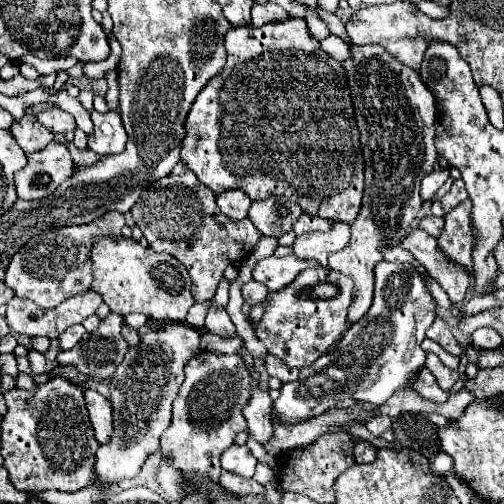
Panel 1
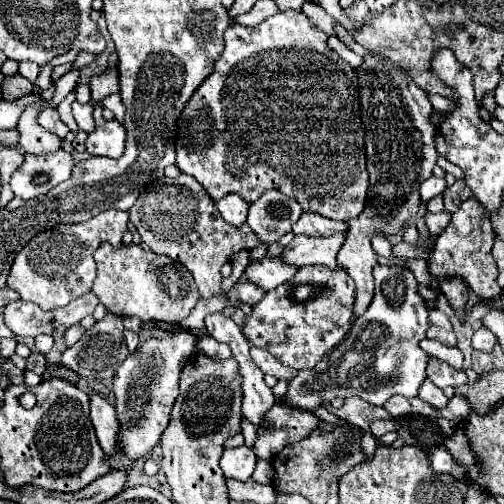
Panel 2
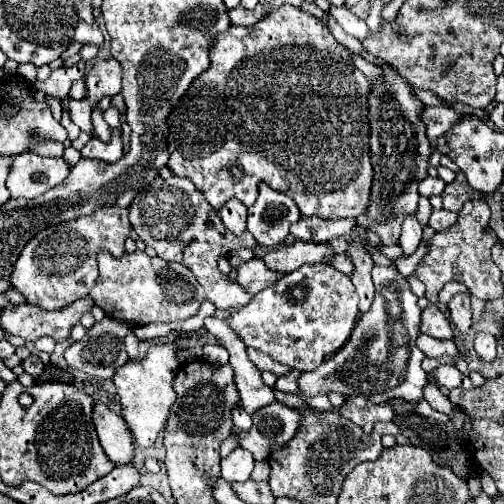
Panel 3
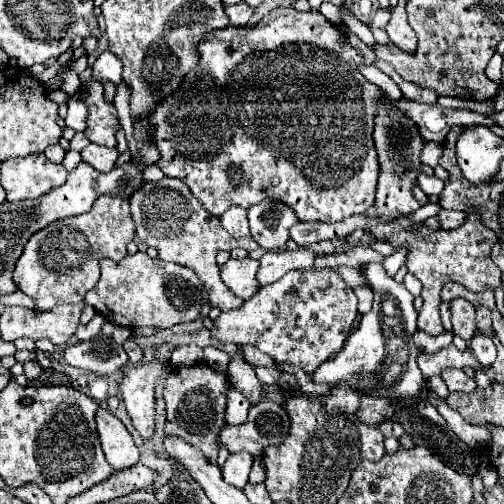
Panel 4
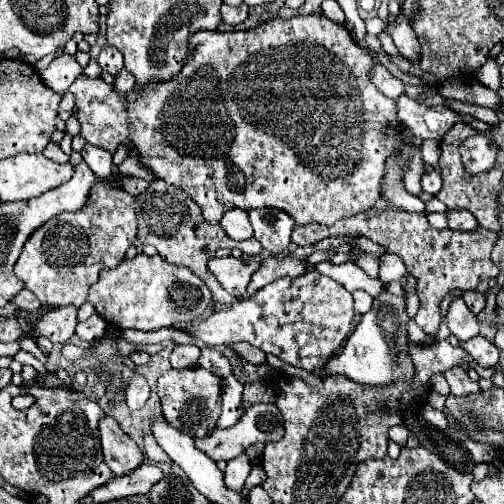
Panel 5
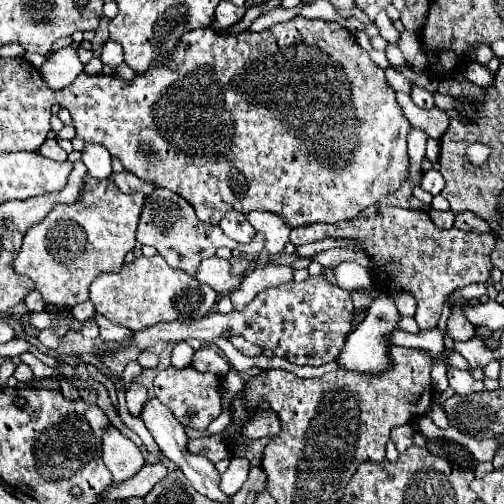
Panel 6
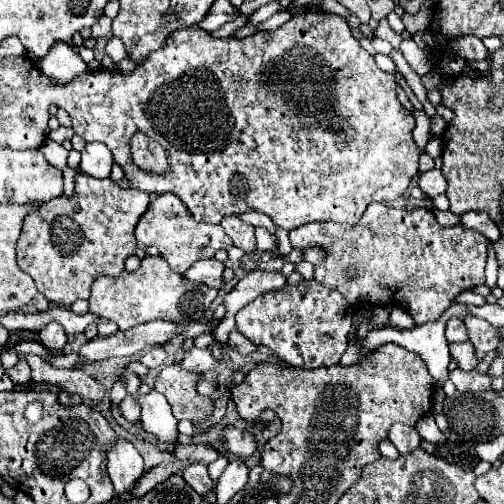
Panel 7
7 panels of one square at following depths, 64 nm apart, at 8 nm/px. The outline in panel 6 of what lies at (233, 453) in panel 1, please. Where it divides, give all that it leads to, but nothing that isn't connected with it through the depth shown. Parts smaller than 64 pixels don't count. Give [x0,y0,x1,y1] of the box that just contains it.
[220,458,250,496]

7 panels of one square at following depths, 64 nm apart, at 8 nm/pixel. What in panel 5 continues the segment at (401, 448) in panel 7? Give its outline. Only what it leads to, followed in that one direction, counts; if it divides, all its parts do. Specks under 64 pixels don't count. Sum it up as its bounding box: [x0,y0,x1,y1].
[390,424,408,446]

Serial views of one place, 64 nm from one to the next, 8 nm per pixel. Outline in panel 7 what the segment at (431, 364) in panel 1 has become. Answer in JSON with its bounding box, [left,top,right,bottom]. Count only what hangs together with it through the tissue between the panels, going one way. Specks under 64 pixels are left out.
[450,368,492,392]

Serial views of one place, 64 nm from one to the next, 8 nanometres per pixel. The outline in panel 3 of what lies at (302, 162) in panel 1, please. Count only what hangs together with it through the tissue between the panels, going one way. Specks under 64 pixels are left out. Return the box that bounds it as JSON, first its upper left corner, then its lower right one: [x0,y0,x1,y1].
[168,6,372,220]

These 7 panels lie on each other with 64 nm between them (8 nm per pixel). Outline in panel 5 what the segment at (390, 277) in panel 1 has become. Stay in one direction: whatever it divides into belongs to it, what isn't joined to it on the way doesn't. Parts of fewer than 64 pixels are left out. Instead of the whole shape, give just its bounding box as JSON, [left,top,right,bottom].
[326,252,412,386]

